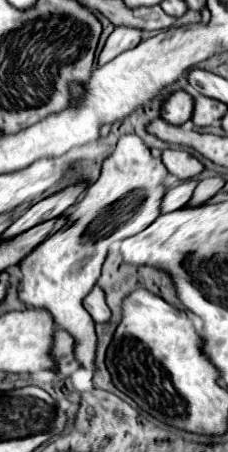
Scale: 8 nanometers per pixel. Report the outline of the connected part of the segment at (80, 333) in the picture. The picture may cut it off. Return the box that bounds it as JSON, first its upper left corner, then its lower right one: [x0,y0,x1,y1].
[21,135,167,371]

